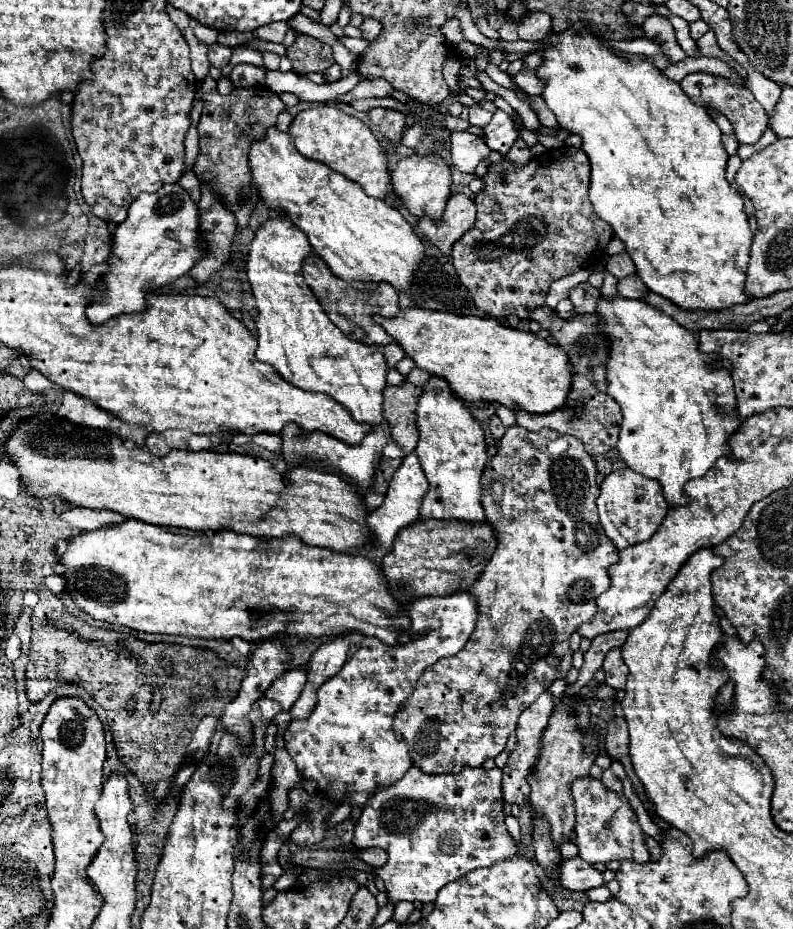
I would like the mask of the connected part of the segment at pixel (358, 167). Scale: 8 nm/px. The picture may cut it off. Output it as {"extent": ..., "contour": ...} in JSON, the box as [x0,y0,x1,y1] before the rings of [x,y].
{"extent":[289,104,391,200],"contour":[[[319,104],[315,108],[299,112],[291,126],[289,136],[295,142],[295,148],[311,160],[319,160],[333,168],[335,172],[341,172],[349,180],[357,182],[369,196],[385,200],[391,194],[391,182],[387,174],[387,156],[379,144],[379,140],[373,136],[373,132],[355,116],[345,114],[339,108],[333,108],[329,104]]]}

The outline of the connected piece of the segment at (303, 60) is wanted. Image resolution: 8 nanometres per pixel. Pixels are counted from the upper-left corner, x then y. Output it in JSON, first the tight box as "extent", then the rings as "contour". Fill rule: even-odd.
{"extent":[287,32,335,74],"contour":[[[297,32],[293,46],[287,48],[287,56],[293,62],[293,72],[297,74],[325,72],[329,66],[335,64],[331,46],[303,32]]]}

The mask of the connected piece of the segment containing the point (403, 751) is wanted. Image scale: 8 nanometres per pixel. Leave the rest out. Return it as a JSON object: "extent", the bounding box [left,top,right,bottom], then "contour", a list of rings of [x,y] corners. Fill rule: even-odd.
{"extent":[283,590,479,810],"contour":[[[469,590],[449,596],[423,596],[407,604],[411,624],[405,630],[409,642],[387,646],[379,638],[365,636],[345,666],[317,690],[317,706],[309,718],[291,720],[283,742],[295,760],[299,774],[317,782],[323,798],[337,804],[351,804],[363,810],[365,802],[383,788],[399,782],[413,766],[407,744],[393,734],[393,714],[413,692],[415,682],[429,664],[453,656],[465,646],[479,616],[477,598]]]}

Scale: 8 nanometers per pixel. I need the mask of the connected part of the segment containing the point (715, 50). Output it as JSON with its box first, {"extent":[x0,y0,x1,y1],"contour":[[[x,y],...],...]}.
{"extent":[697,29,729,60],"contour":[[[711,29],[697,40],[697,44],[699,44],[703,56],[711,56],[711,58],[727,58],[727,60],[729,60],[729,56],[719,48],[715,34]]]}

